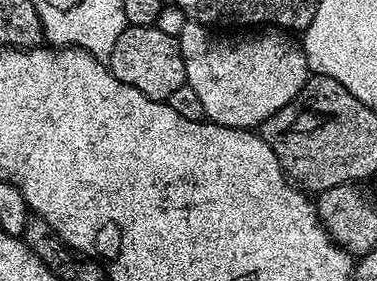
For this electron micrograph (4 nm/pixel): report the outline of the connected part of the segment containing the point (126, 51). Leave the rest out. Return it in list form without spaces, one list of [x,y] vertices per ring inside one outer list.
[[[127,26],[123,34],[119,34],[119,42],[115,42],[115,50],[111,50],[107,61],[109,71],[127,86],[135,86],[149,100],[168,101],[179,86],[185,84],[185,67],[183,54],[176,35],[164,32],[161,26]]]

